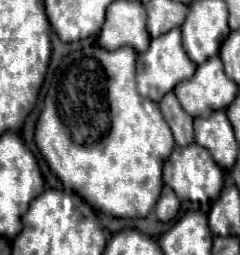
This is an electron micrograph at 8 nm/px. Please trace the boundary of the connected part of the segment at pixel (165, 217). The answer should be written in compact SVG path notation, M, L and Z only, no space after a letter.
M163 186L161 198L155 204L155 216L157 216L157 220L169 222L169 220L173 220L177 216L177 210L179 210L179 198L175 196L175 192L169 186Z

